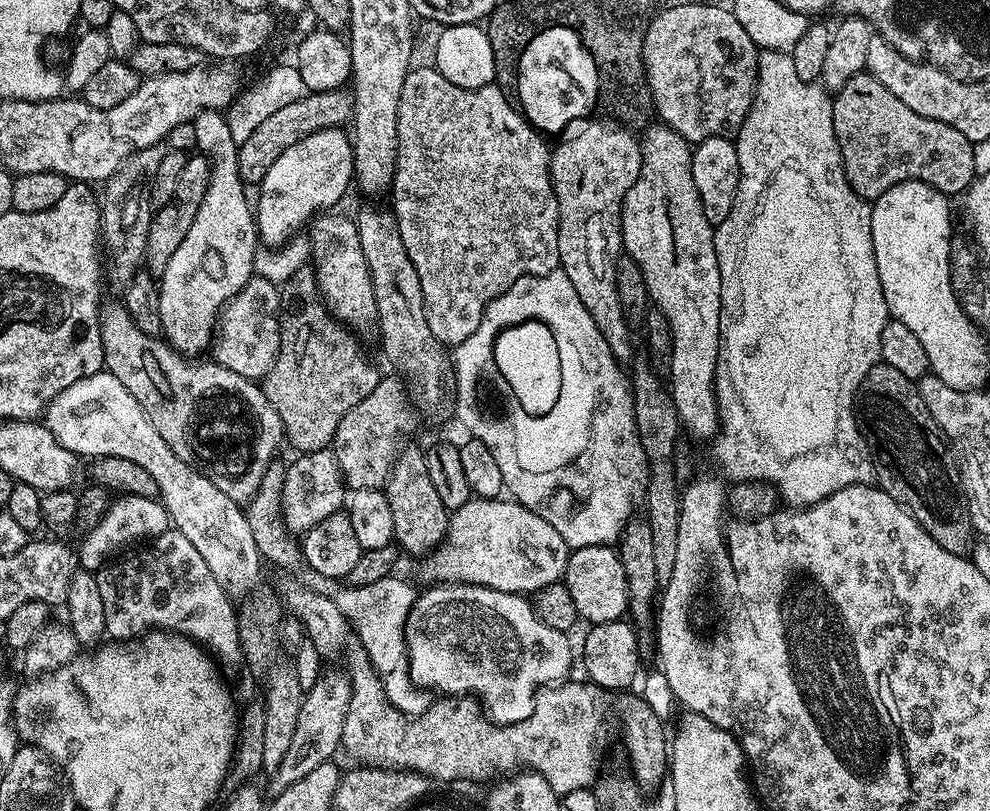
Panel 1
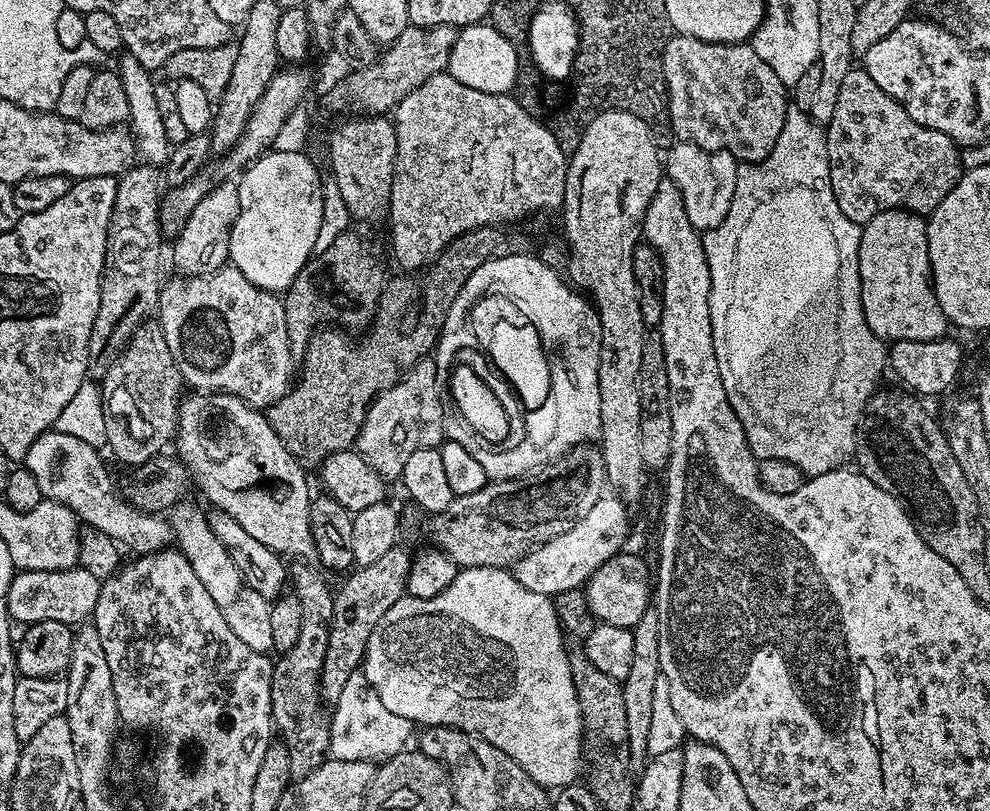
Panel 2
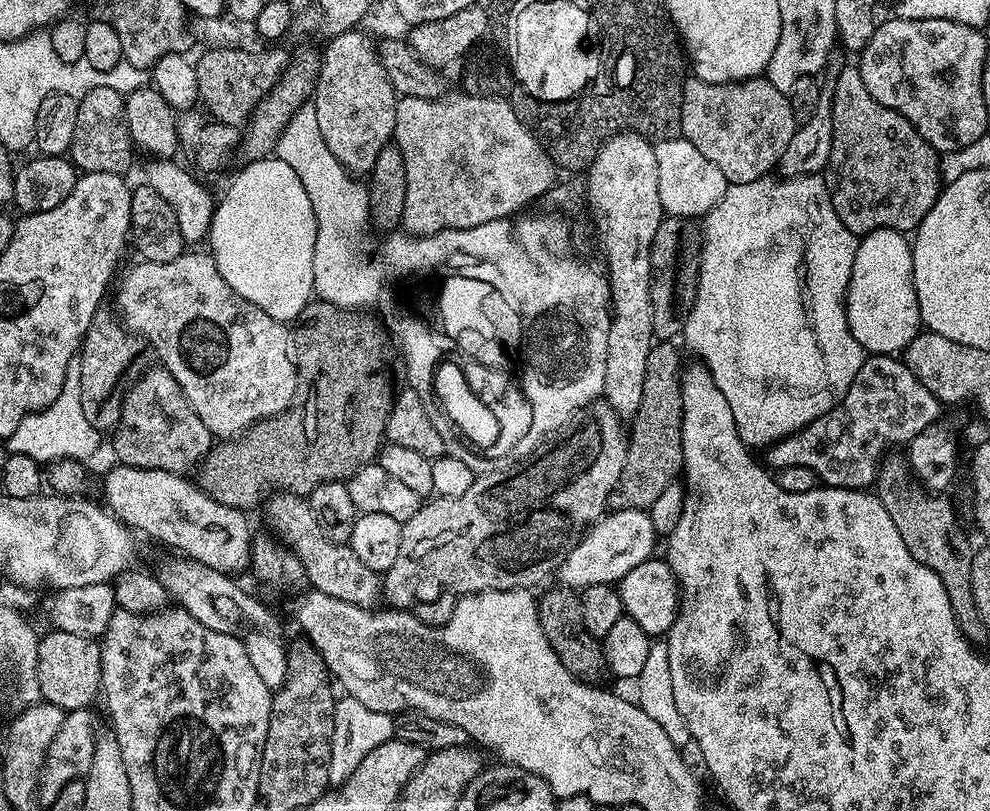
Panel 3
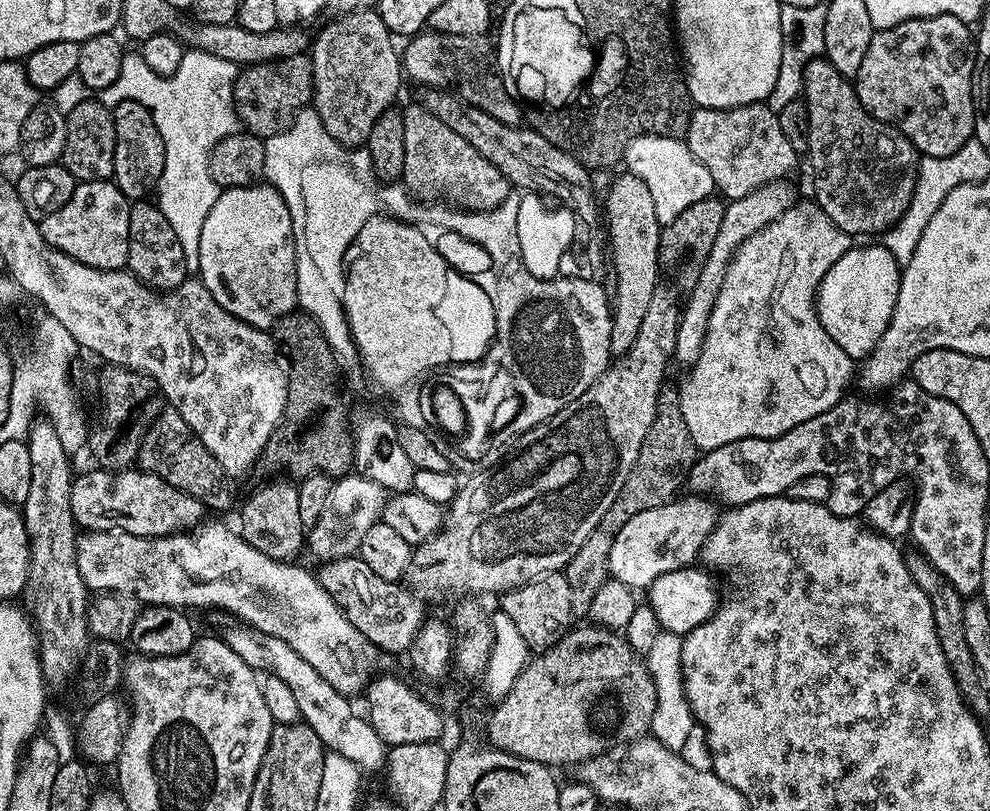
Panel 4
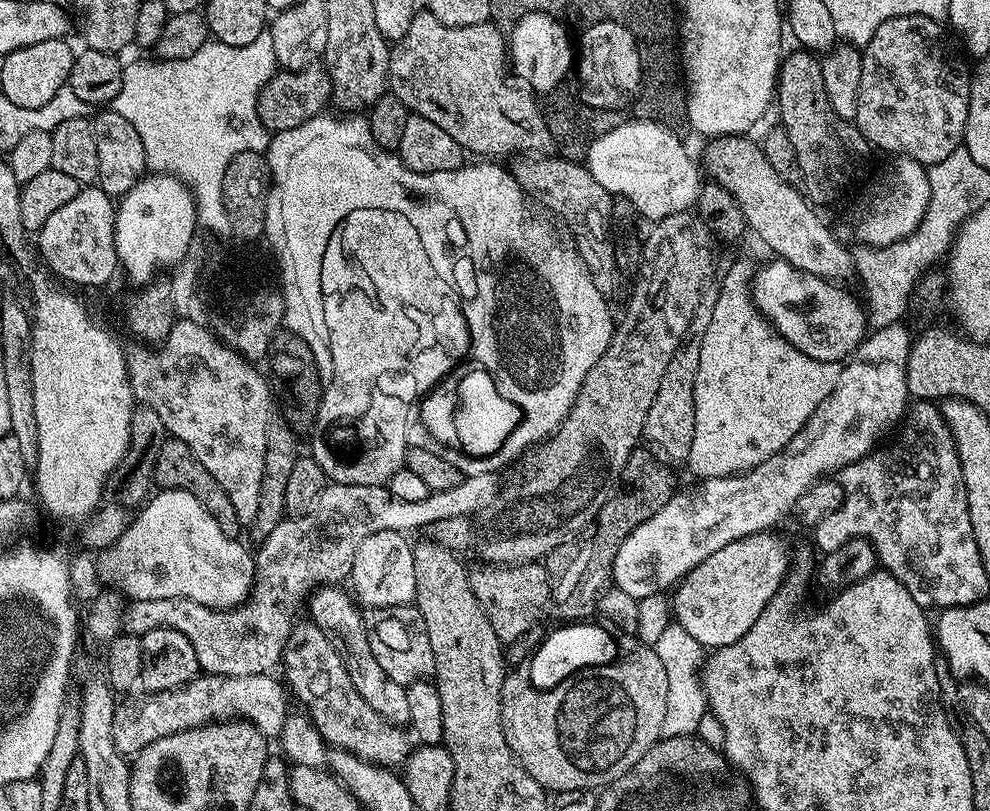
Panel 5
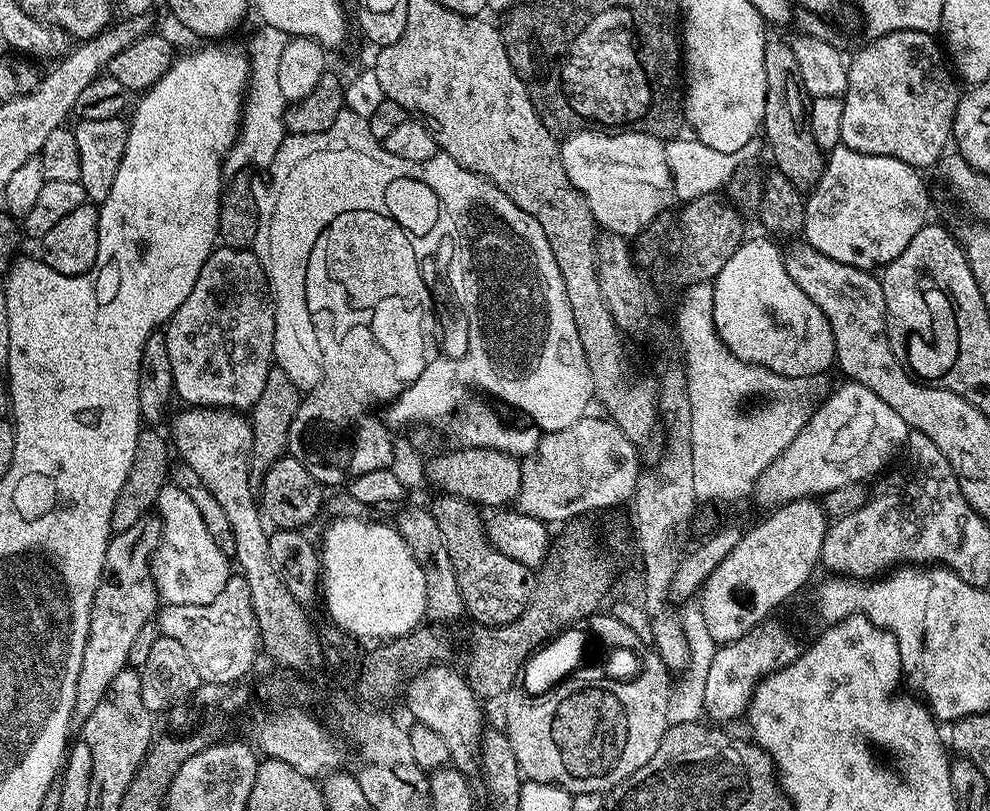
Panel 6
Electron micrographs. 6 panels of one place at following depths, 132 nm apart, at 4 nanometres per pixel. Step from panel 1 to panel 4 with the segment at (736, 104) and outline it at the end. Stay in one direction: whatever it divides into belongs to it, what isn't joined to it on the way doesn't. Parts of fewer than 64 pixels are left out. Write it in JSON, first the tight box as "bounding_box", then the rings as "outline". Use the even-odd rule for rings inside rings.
{"bounding_box":[688,103,798,201],"outline":[[[767,103],[747,104],[726,110],[693,107],[688,149],[710,170],[710,178],[721,197],[729,201],[742,198],[763,184],[791,177],[798,155],[779,125],[777,113]]]}

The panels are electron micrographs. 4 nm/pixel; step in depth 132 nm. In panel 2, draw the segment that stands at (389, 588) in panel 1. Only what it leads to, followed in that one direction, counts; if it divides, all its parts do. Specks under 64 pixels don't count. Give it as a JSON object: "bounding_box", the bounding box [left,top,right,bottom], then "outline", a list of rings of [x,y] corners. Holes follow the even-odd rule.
{"bounding_box":[329,669,414,762],"outline":[[[361,669],[350,674],[345,689],[336,699],[330,714],[329,757],[338,761],[370,760],[380,762],[403,751],[414,731],[411,720],[390,713],[382,706],[375,691],[364,688],[366,681]]]}

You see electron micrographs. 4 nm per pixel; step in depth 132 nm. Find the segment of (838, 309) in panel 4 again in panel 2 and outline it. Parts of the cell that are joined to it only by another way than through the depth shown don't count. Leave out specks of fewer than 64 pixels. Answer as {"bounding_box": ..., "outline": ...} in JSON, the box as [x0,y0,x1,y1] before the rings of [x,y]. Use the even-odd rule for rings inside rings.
{"bounding_box":[858,208,949,342],"outline":[[[891,208],[874,214],[860,233],[858,250],[860,267],[860,297],[864,317],[874,334],[885,342],[897,340],[938,340],[949,331],[948,319],[938,306],[936,293],[932,291],[932,278],[928,267],[928,225],[923,215],[905,212],[902,208]]]}

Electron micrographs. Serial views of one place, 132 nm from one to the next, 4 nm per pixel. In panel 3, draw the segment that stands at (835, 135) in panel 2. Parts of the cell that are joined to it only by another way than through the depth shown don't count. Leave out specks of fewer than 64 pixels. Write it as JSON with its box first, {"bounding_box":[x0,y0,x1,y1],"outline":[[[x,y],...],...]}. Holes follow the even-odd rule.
{"bounding_box":[826,67,942,238],"outline":[[[841,67],[836,76],[833,92],[833,145],[826,167],[826,183],[828,193],[834,202],[834,210],[838,218],[857,238],[879,228],[892,228],[895,232],[915,233],[917,226],[930,214],[934,202],[942,191],[940,172],[940,156],[936,149],[910,126],[910,122],[902,114],[892,108],[882,106],[870,90],[866,90],[866,82],[862,82],[859,67]]]}

